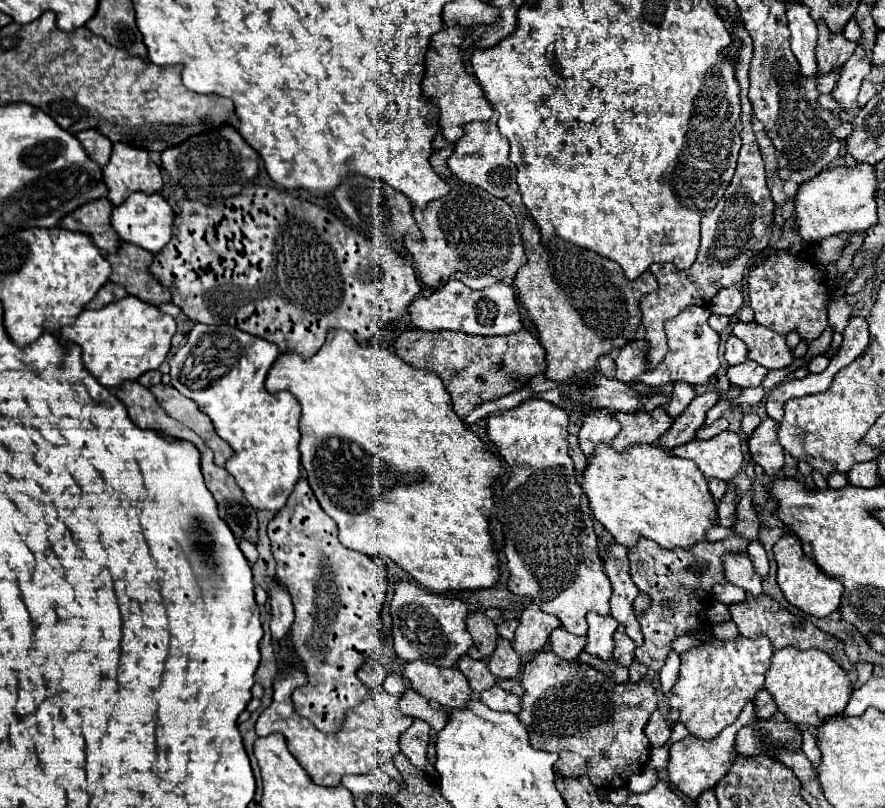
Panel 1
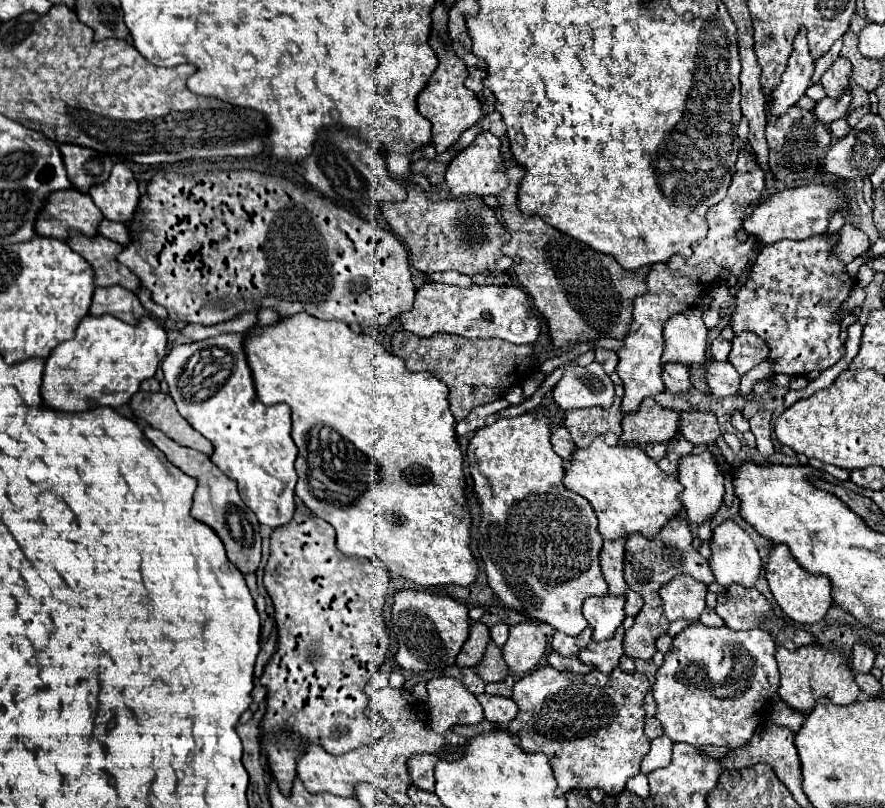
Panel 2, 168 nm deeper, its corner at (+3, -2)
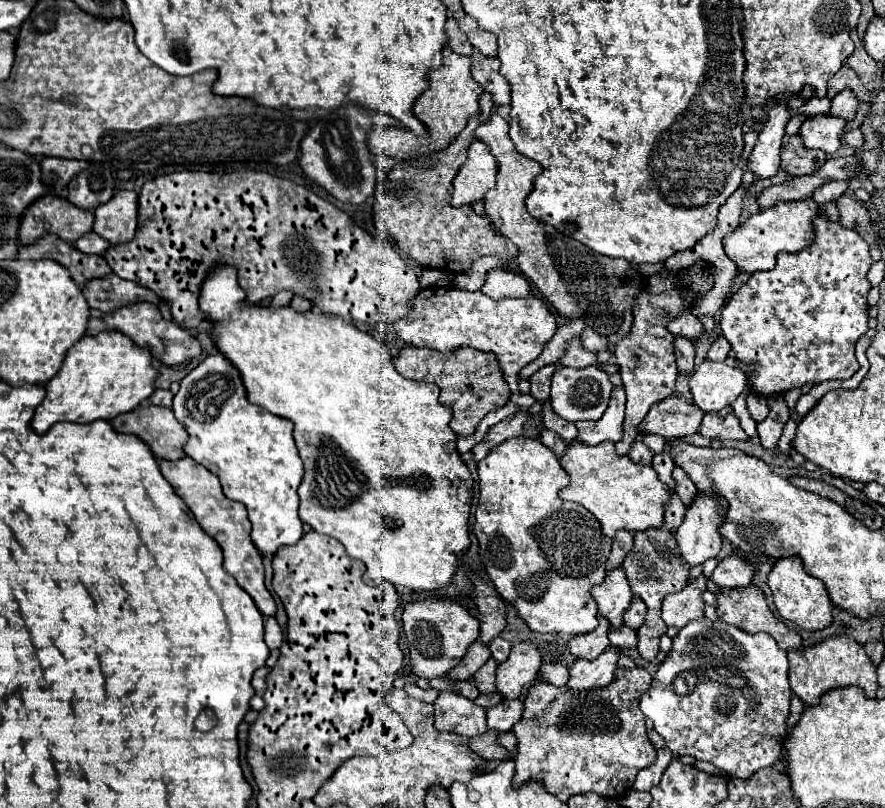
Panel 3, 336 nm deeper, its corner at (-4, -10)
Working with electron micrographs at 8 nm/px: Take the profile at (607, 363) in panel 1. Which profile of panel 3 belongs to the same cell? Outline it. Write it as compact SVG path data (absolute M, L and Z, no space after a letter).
M588 326L582 330L580 338L582 338L582 346L588 348L590 352L600 352L608 346L608 340L604 336L600 336L598 332L594 332L592 328L588 328Z

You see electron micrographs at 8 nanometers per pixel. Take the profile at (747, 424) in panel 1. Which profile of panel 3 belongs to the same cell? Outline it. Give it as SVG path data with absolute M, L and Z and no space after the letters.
M752 392L752 394L748 396L748 412L750 412L750 416L752 416L756 422L762 422L762 420L768 416L766 398Z

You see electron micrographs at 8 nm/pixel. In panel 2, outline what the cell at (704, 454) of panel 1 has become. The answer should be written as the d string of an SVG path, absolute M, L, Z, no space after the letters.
M705 450L701 454L683 456L679 460L677 478L685 486L679 500L685 506L689 522L701 524L717 512L723 502L725 486L713 452Z

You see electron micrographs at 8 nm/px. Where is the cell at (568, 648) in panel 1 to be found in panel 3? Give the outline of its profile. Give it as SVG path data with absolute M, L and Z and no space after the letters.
M600 618L598 628L594 628L588 634L574 636L568 642L568 652L574 654L576 658L586 658L586 660L598 658L606 648L610 648L608 630L610 630L610 622L606 618Z

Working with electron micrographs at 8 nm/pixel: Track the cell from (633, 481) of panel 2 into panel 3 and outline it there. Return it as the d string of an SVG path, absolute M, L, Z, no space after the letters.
M574 440L568 444L560 464L568 472L570 484L562 488L558 496L588 508L598 518L604 536L614 538L618 530L640 532L662 526L664 504L668 502L668 486L658 480L658 474L654 474L652 466L634 464L628 456L618 456L614 442L588 446Z

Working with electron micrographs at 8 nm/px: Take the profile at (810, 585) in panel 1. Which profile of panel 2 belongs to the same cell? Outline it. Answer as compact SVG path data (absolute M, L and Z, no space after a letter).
M785 544L773 546L773 550L769 554L769 566L765 568L765 578L769 582L769 588L771 588L777 604L785 612L785 616L789 616L791 620L795 620L799 624L815 624L815 622L823 620L827 610L833 604L831 580L827 576L815 576L815 574L803 570Z

